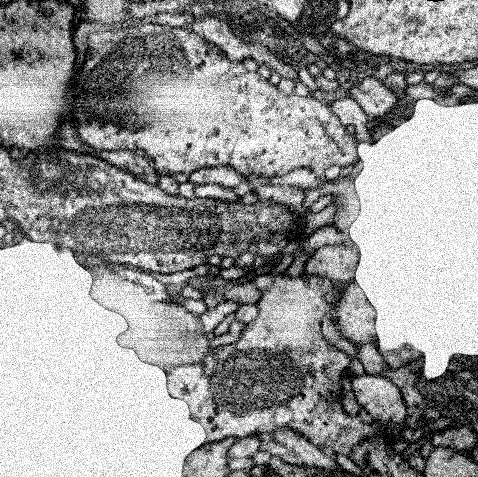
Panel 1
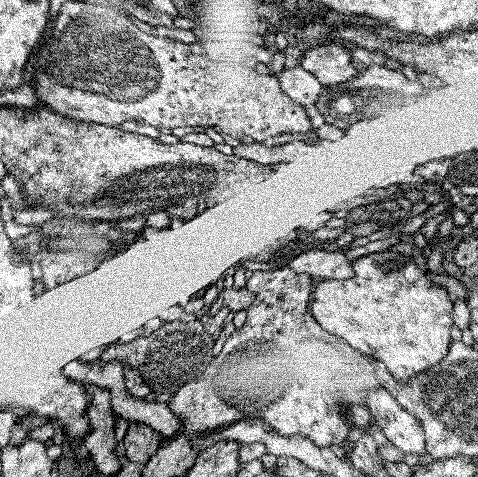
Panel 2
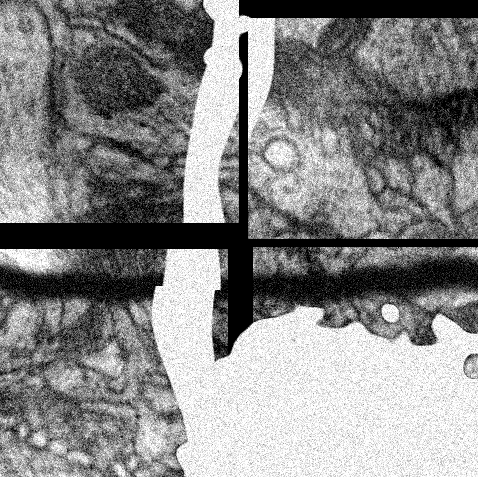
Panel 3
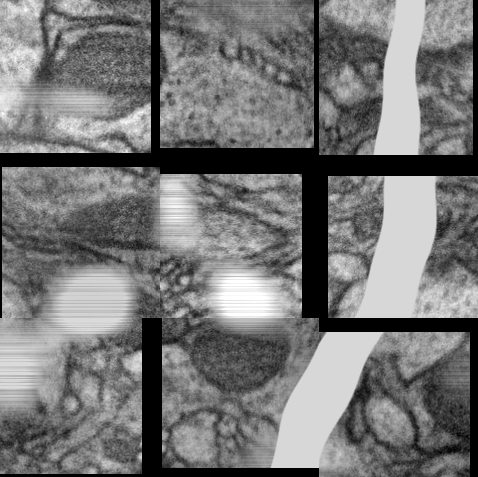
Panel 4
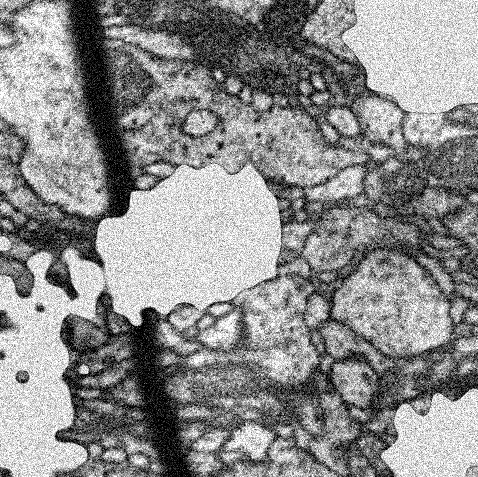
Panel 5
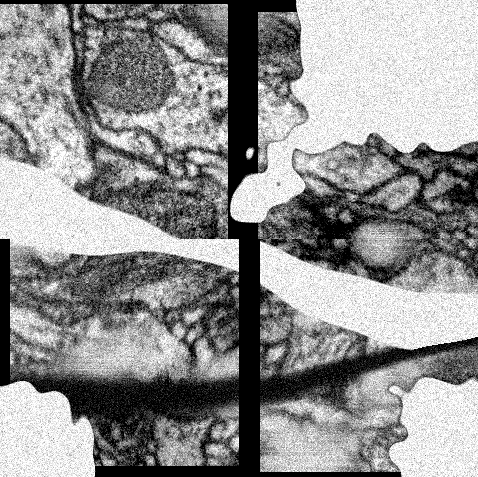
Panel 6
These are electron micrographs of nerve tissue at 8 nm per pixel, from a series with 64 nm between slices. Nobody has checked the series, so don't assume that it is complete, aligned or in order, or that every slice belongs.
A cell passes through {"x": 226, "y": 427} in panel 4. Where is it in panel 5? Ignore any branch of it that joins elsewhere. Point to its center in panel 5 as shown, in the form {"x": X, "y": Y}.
{"x": 213, "y": 439}

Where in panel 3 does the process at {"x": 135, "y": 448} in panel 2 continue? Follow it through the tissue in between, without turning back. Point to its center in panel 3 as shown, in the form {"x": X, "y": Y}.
{"x": 64, "y": 377}

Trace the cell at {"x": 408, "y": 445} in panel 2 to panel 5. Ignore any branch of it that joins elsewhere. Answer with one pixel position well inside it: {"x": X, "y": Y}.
{"x": 355, "y": 380}

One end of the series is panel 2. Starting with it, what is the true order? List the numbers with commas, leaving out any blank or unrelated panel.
2, 4, 1, 6, 5, 3

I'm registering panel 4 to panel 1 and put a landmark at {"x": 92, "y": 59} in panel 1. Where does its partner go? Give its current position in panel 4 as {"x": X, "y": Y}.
{"x": 63, "y": 50}

